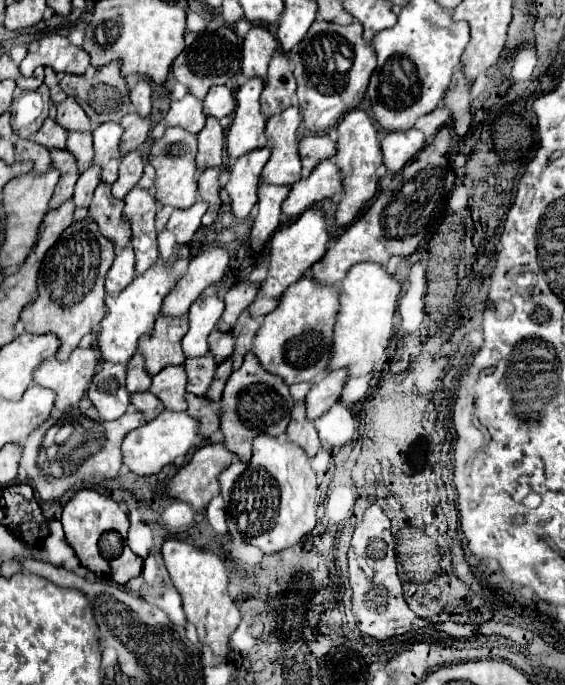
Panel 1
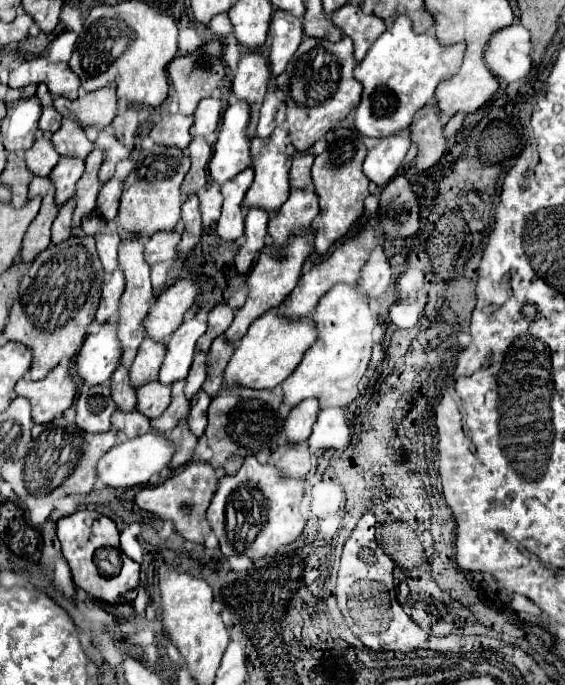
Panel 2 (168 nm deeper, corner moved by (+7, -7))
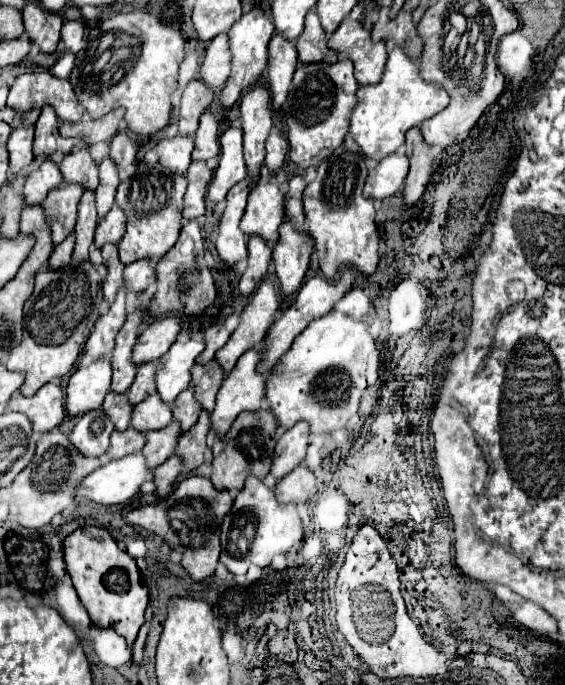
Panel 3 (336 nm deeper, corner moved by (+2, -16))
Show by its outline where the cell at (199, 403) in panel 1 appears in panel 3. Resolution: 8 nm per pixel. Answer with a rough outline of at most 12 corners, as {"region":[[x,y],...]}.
{"region":[[170,456],[154,468],[158,498],[174,490],[174,482],[182,470],[182,460]]}

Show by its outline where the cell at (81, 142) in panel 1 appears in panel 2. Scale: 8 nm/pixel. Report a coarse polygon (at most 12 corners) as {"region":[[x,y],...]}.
{"region":[[63,157],[51,171],[57,205],[75,195],[85,171],[79,157]]}

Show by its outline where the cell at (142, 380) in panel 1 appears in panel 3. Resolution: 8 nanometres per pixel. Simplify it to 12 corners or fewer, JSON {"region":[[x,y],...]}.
{"region":[[126,394],[104,398],[102,410],[122,432],[128,428],[132,406]]}

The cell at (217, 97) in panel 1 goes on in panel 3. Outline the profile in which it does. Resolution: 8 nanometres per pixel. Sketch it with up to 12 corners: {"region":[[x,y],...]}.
{"region":[[204,112],[194,134],[192,160],[218,156],[218,120]]}

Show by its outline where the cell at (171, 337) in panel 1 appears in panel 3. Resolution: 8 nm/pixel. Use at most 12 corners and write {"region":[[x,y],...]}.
{"region":[[154,362],[138,366],[128,390],[130,404],[156,394]]}

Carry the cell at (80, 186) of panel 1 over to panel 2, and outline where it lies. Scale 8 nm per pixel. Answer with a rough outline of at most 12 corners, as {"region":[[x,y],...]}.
{"region":[[75,197],[61,209],[51,227],[51,241],[61,243],[71,235]]}

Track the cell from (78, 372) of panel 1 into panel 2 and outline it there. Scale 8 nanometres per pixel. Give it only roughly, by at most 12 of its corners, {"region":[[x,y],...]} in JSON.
{"region":[[69,365],[41,381],[19,379],[35,423],[49,423],[75,403]]}

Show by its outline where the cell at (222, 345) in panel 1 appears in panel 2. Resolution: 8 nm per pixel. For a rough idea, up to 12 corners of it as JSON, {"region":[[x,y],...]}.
{"region":[[197,351],[185,395],[193,397],[207,377],[207,353]]}

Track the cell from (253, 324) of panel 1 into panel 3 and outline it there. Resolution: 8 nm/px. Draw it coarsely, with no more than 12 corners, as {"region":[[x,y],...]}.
{"region":[[216,360],[206,366],[194,364],[194,398],[208,412],[224,372]]}

